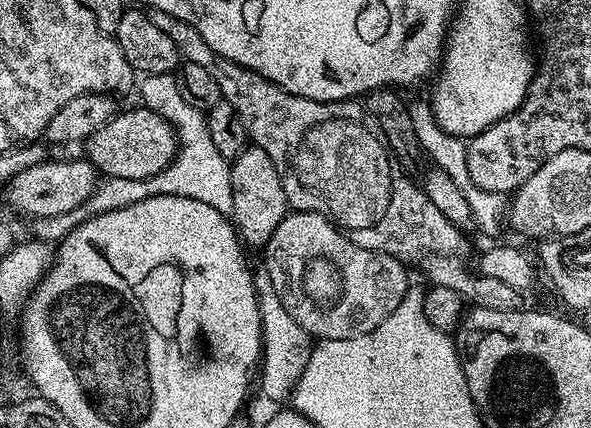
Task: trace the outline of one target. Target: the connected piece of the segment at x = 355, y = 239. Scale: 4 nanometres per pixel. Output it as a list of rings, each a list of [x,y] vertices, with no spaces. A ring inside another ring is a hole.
[[[390,159],[391,198],[387,211],[371,228],[355,229],[348,233],[352,243],[368,250],[378,250],[389,254],[403,264],[416,263],[425,255],[426,248],[433,246],[441,234],[445,234],[445,226],[452,226],[443,212],[428,200],[422,187],[405,174],[406,169],[399,160]],[[405,171],[405,172],[404,172]]]

